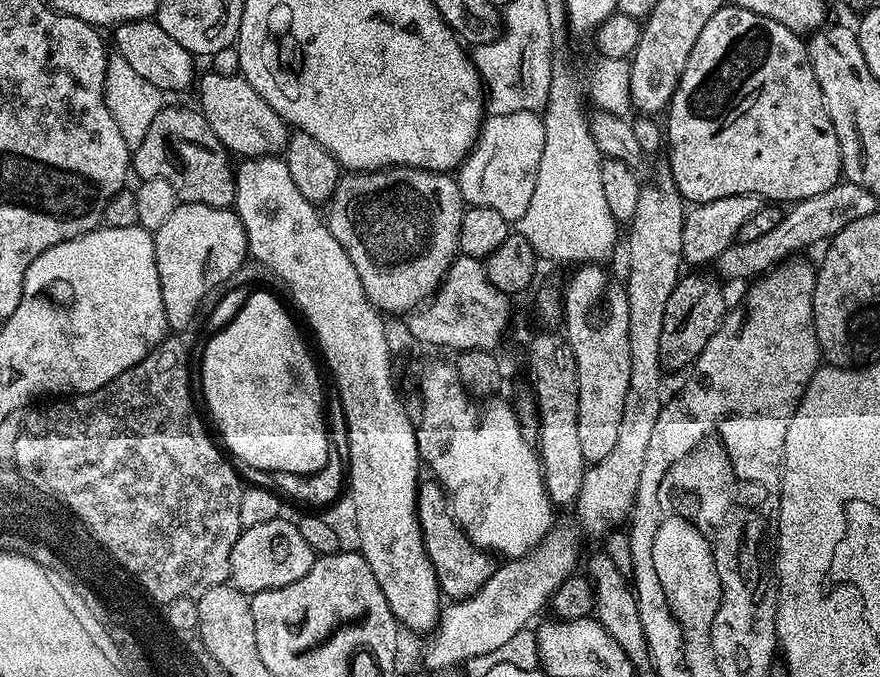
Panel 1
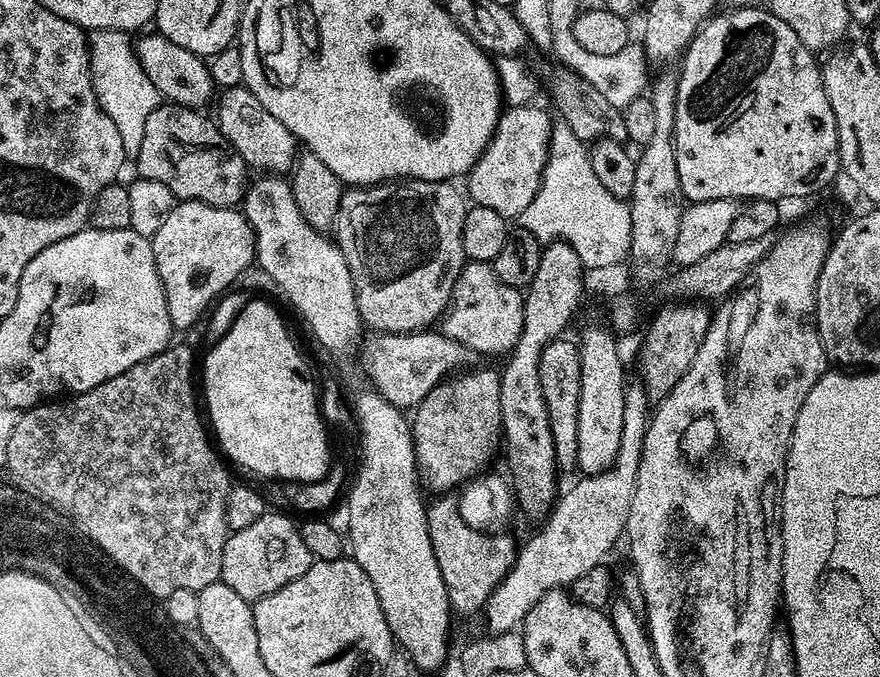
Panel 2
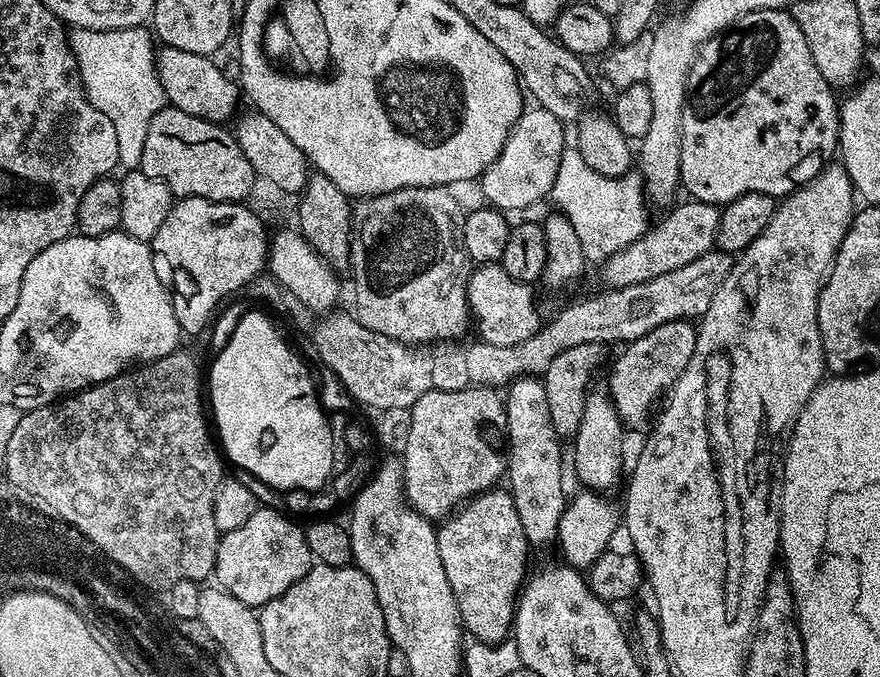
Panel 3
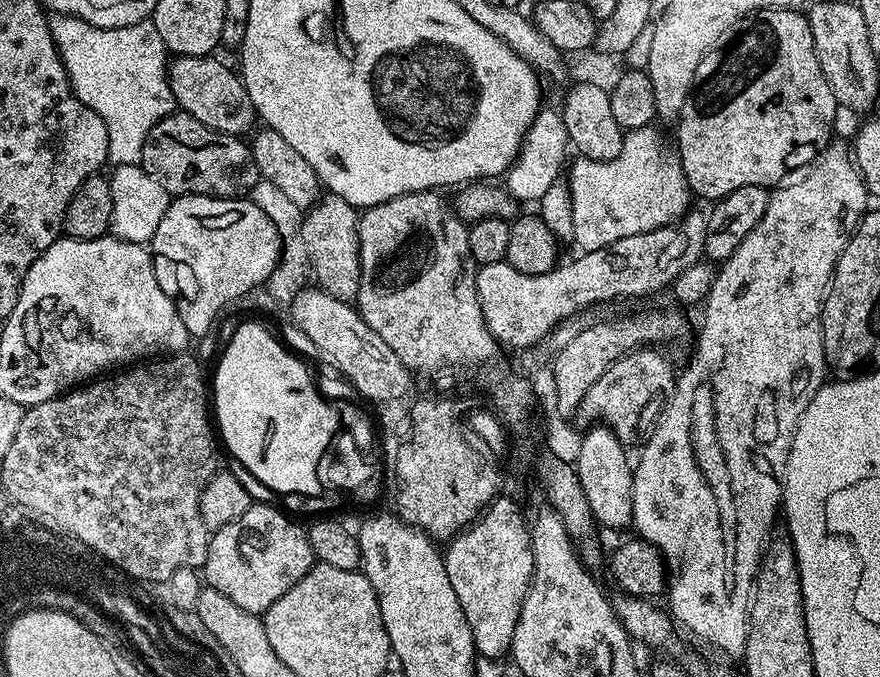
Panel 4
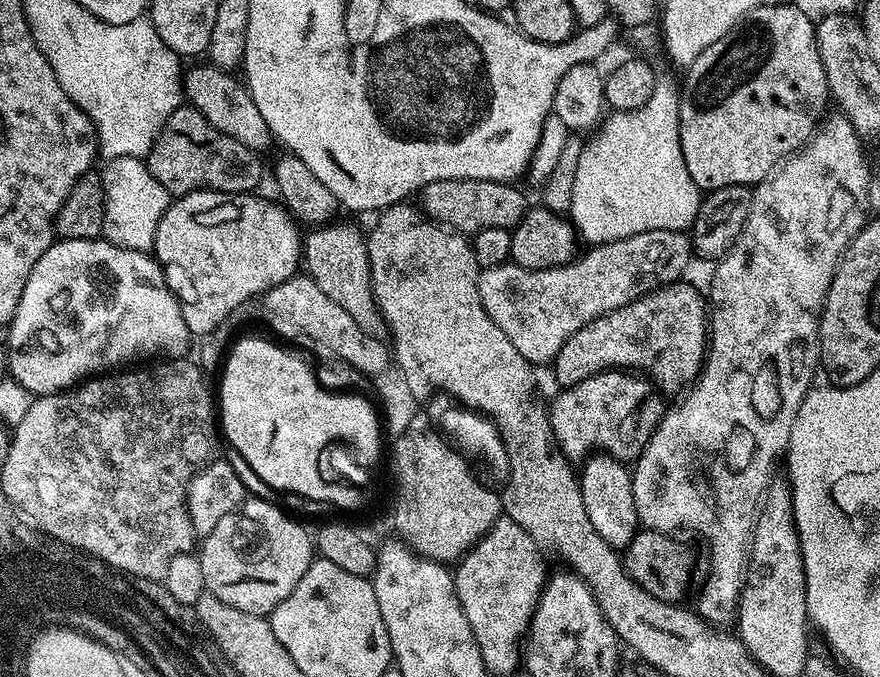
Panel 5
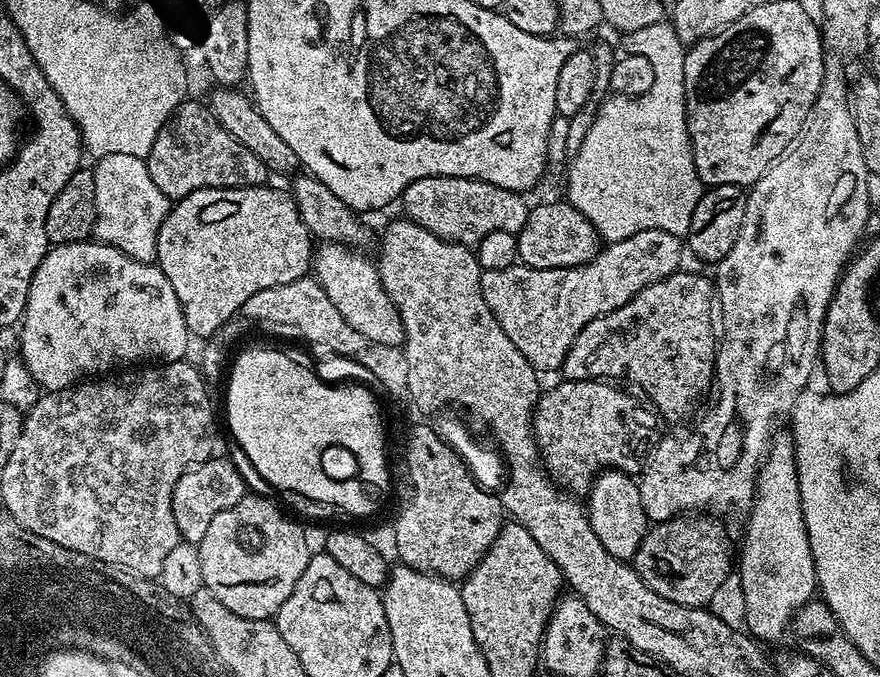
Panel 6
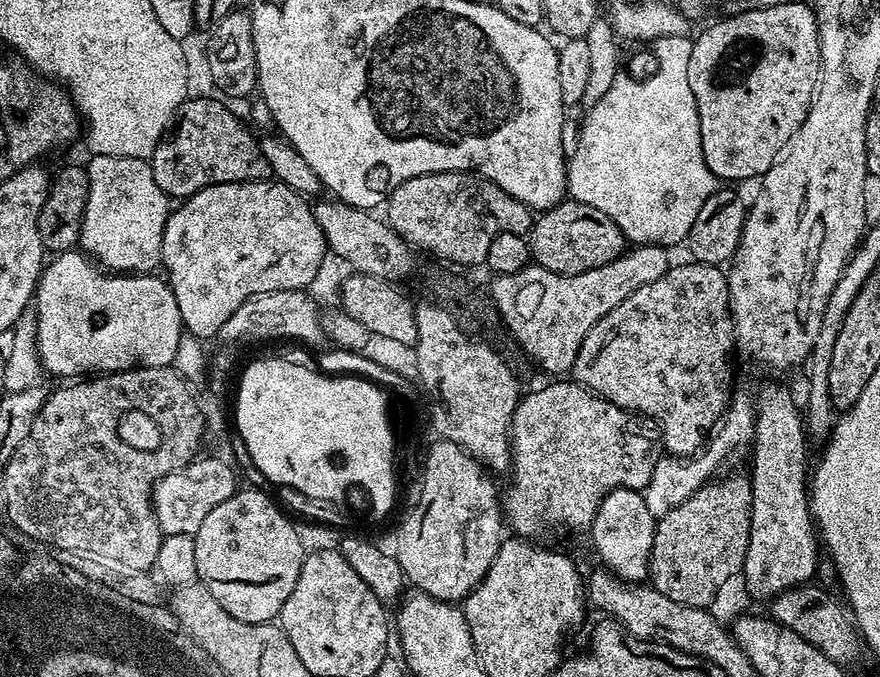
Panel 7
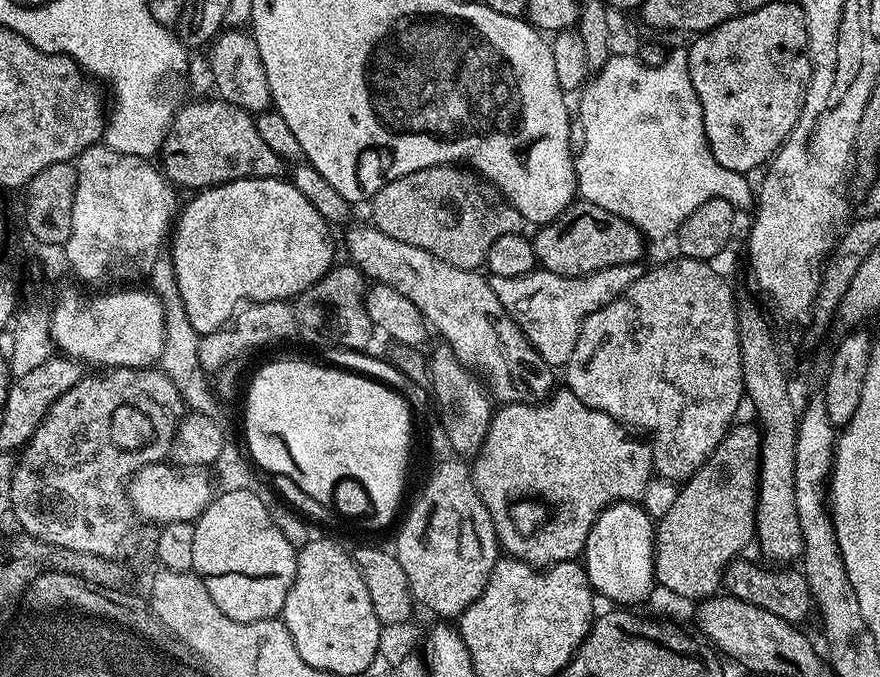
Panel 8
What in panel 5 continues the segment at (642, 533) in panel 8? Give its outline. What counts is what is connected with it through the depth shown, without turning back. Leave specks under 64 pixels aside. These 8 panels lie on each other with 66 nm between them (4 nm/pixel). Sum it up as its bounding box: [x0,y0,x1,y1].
[578,454,641,550]

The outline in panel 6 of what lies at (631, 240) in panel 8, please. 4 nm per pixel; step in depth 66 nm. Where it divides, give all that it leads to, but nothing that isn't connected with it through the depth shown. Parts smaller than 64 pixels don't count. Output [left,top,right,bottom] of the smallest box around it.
[516,199,602,268]

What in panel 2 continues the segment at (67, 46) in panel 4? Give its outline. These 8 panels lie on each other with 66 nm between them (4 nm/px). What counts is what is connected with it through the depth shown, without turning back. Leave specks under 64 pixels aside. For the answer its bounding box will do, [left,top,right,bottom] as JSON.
[88,28,162,158]

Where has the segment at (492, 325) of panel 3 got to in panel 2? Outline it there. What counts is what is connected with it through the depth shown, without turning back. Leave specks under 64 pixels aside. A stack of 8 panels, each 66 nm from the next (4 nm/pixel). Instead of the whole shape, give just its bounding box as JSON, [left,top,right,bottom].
[442,260,524,357]

